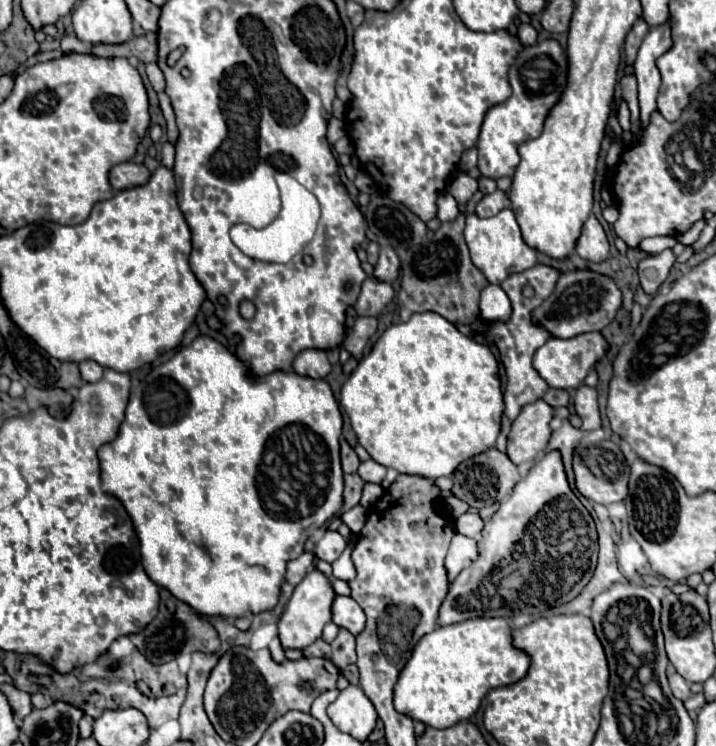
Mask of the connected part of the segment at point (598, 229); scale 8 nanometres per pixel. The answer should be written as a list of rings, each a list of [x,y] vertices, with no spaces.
[[[591,214],[587,218],[587,222],[583,224],[581,236],[575,244],[575,252],[585,258],[585,260],[593,260],[593,262],[603,262],[609,254],[609,242],[605,236],[603,226],[599,224],[599,220]]]

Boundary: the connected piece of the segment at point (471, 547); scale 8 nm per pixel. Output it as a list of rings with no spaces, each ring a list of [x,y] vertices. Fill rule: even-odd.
[[[455,534],[445,558],[449,580],[453,580],[463,568],[467,568],[475,560],[477,560],[477,540],[463,534]]]

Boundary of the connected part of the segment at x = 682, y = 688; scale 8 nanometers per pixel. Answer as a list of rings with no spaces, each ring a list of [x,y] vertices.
[[[677,672],[669,676],[669,686],[671,686],[671,690],[673,690],[673,696],[679,698],[679,700],[687,700],[687,698],[691,696],[689,682],[687,682],[683,676],[679,676]]]

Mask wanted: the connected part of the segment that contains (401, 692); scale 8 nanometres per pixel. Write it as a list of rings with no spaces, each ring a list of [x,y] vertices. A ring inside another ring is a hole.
[[[471,618],[435,628],[417,642],[395,686],[395,708],[433,728],[451,728],[473,716],[485,694],[525,678],[529,654],[513,646],[513,628],[505,618]]]

